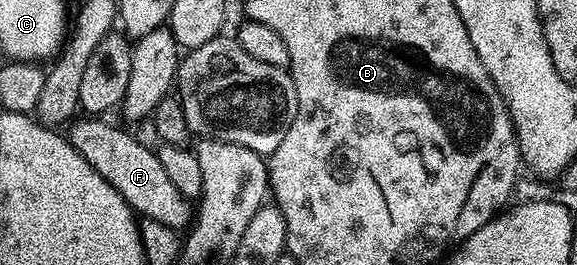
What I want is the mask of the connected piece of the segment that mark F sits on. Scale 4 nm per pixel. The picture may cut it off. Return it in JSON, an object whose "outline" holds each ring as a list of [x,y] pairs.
{"outline":[[[85,115],[70,121],[67,136],[75,151],[79,151],[79,155],[83,155],[83,159],[87,159],[87,163],[91,163],[91,167],[95,167],[95,171],[99,171],[99,175],[103,175],[103,179],[107,179],[107,183],[111,183],[111,187],[123,195],[134,214],[146,221],[163,223],[178,231],[184,230],[191,221],[190,202],[181,194],[179,187],[167,179],[167,171],[163,171],[163,163],[159,163],[156,152],[143,147],[143,143],[139,143],[130,130],[128,133],[105,121],[108,120],[97,115]]]}

